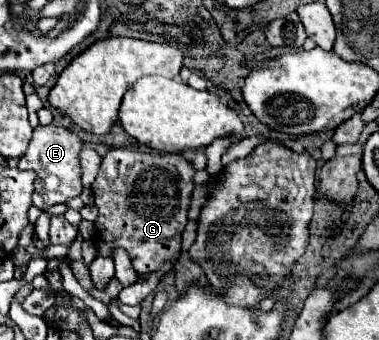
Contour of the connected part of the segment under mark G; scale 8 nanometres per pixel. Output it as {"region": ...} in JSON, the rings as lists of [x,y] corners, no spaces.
{"region":[[[109,148],[109,152],[101,160],[97,178],[91,184],[95,206],[99,210],[99,216],[95,220],[97,236],[101,240],[97,244],[97,254],[107,256],[111,246],[123,246],[137,274],[159,272],[165,266],[173,268],[181,252],[181,234],[187,224],[195,172],[197,170],[193,168],[193,164],[187,162],[181,154],[143,154],[129,148]]]}

